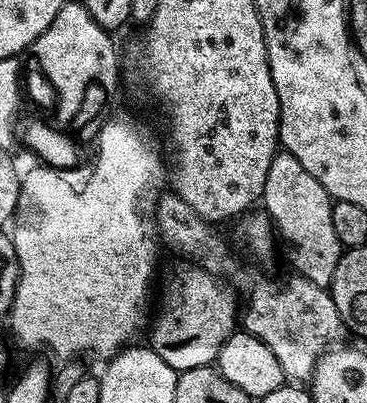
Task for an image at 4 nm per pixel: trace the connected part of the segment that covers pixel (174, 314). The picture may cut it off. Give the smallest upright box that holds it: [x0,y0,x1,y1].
[150,264,237,372]

